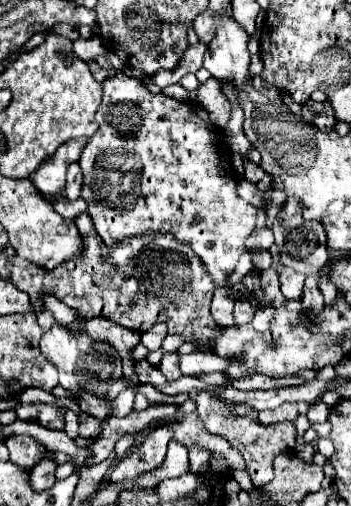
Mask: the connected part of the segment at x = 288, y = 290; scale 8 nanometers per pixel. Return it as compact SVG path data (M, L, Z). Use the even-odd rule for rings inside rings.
M281 266L279 268L279 280L281 280L281 292L283 296L289 300L299 300L301 298L301 292L303 292L303 282L305 282L305 276L303 274L297 274L295 270L287 268L287 266Z

